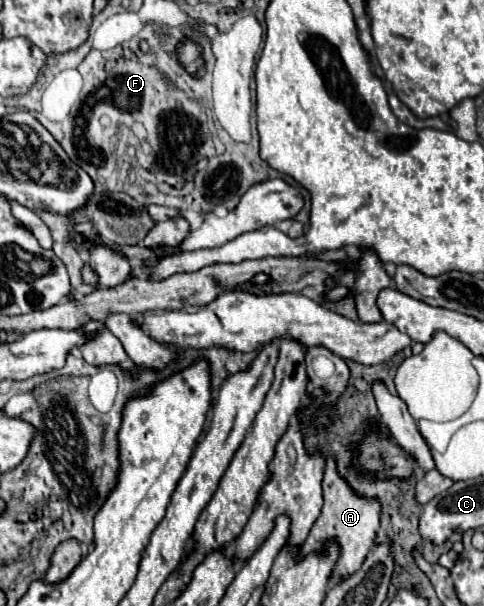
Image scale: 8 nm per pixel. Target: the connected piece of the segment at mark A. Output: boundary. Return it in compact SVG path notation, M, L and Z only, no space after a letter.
M332 459L326 461L324 467L324 481L322 481L322 495L324 495L324 505L322 513L316 519L316 523L310 529L310 535L306 543L302 545L304 553L312 553L312 549L320 549L320 541L328 541L328 537L336 537L340 541L340 561L336 561L336 573L332 577L350 577L360 569L364 563L364 557L372 551L376 531L380 527L380 503L368 501L358 497L336 473L336 463Z

